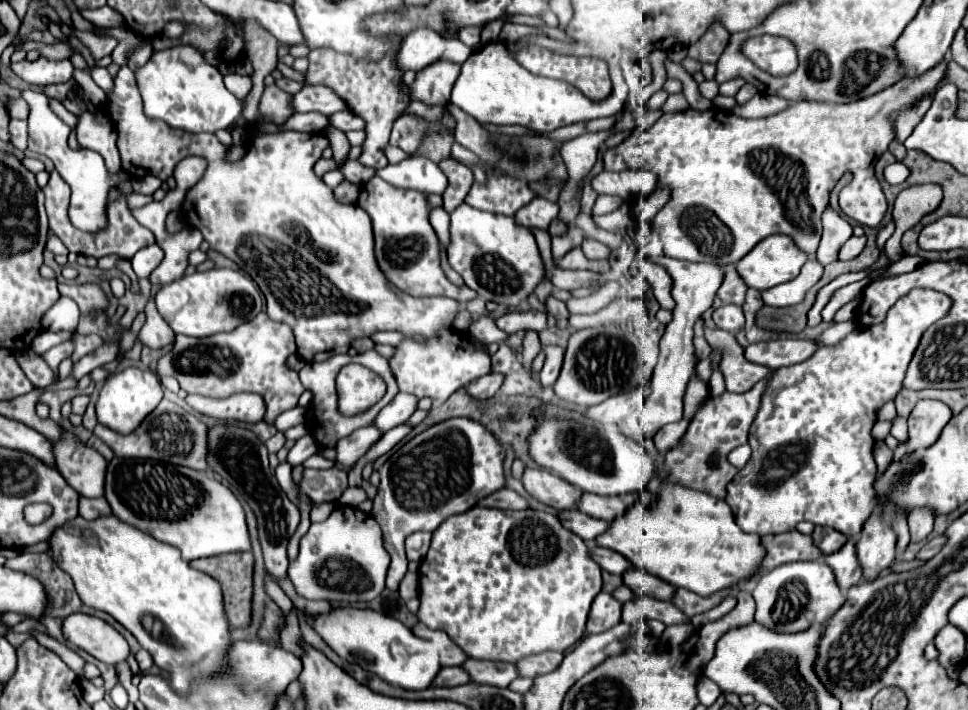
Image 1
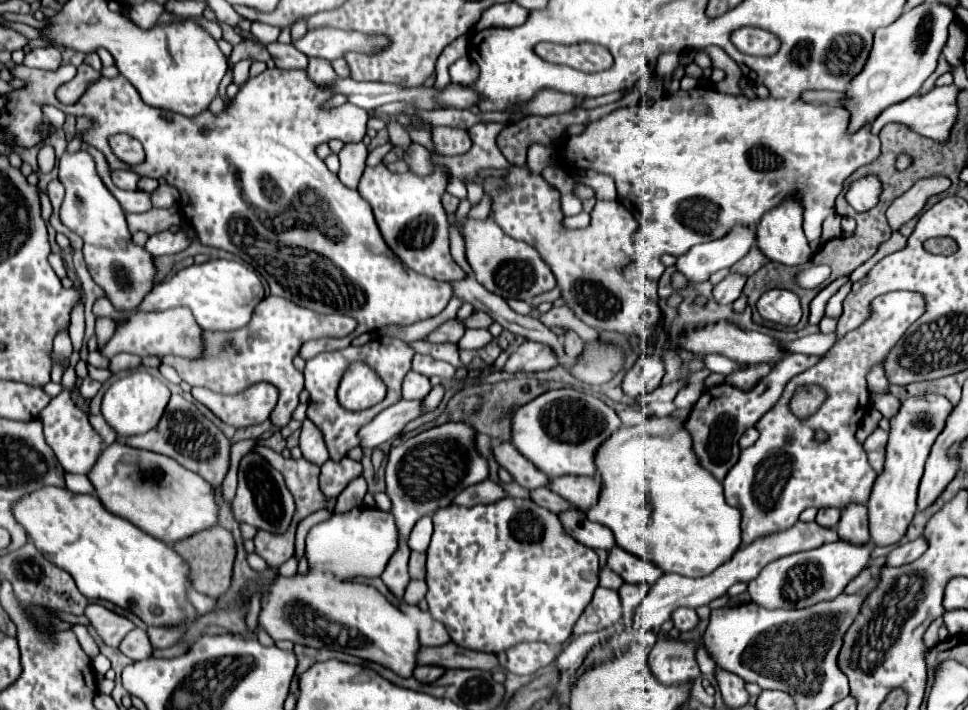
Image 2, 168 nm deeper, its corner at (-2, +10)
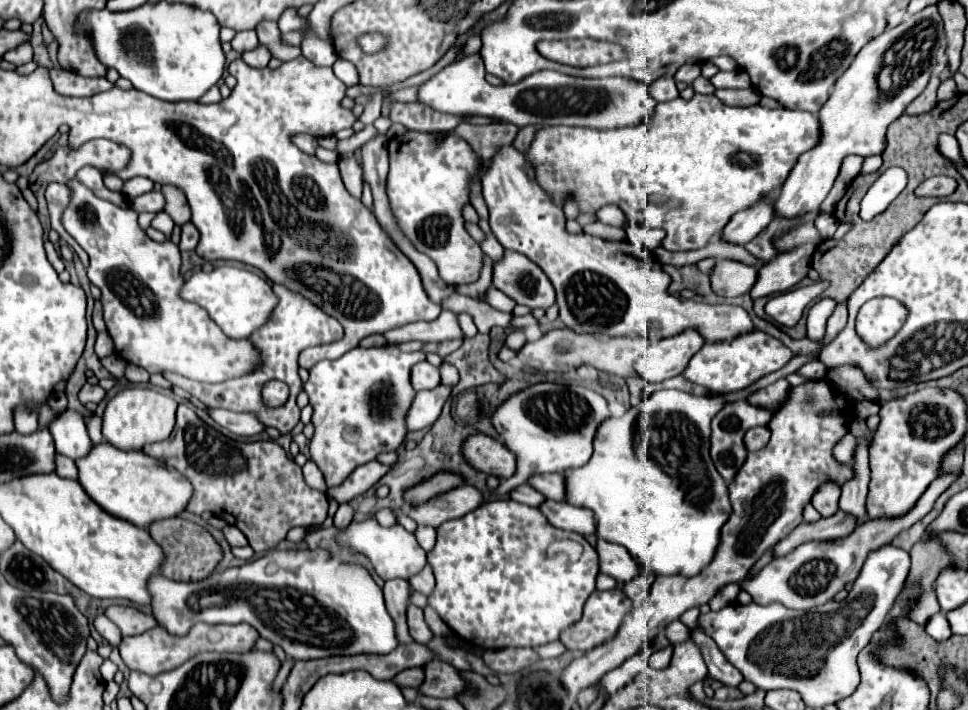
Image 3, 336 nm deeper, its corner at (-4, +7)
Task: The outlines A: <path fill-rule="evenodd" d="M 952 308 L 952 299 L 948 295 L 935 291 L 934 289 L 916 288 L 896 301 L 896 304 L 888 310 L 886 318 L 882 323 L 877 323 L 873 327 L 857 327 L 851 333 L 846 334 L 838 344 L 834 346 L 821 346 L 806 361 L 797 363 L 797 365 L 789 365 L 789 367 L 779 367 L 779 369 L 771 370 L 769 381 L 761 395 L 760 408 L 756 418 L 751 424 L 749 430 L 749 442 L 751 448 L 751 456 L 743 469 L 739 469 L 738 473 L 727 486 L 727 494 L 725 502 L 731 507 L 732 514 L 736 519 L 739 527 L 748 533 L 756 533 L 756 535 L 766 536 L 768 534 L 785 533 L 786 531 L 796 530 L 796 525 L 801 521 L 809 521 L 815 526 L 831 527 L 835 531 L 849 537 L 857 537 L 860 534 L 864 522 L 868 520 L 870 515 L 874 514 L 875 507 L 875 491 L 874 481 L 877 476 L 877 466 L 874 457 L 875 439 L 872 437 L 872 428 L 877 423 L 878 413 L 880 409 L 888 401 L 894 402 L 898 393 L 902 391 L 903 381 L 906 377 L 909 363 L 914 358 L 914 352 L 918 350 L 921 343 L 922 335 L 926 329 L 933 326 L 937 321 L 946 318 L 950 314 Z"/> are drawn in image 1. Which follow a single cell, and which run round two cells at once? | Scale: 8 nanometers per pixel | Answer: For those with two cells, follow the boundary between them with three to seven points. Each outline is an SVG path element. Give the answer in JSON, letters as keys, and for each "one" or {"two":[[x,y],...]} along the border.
{"A":"one"}

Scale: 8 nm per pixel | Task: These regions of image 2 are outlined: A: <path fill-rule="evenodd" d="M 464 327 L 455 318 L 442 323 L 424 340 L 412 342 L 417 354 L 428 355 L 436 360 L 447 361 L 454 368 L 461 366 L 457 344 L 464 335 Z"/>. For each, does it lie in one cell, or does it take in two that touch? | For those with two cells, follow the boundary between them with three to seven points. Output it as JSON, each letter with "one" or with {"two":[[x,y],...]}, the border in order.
{"A":{"two":[[422,340],[435,343],[451,342],[456,345]]}}

